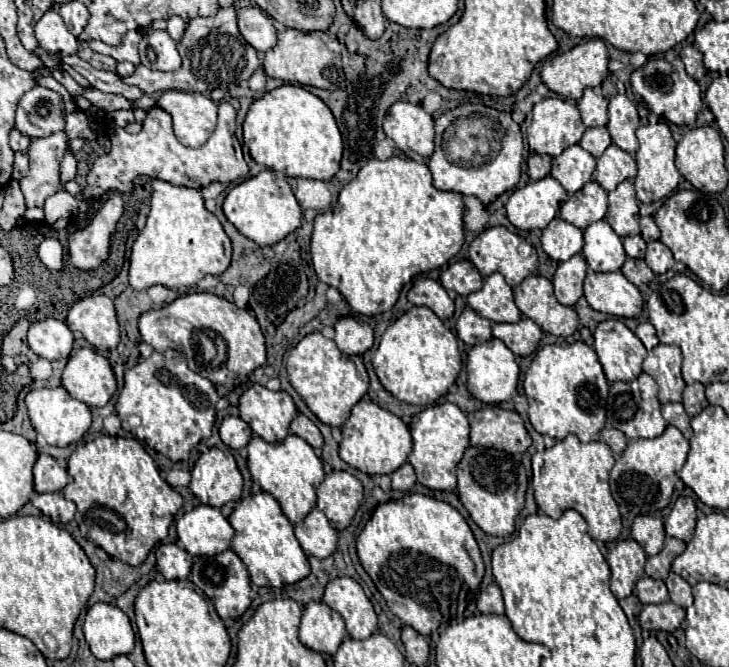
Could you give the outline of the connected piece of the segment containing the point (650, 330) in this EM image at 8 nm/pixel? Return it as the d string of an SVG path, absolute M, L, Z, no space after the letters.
M641 322L641 324L635 328L635 334L637 334L637 338L643 342L643 346L645 346L647 350L651 350L653 346L659 344L659 340L657 340L657 336L655 336L655 328L653 328L651 322Z

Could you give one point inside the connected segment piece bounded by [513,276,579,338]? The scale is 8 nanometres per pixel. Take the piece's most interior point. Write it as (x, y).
(534, 297)

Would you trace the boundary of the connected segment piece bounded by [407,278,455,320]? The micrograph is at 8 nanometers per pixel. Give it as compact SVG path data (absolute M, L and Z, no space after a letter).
M417 278L413 282L407 298L415 306L427 306L427 308L431 308L441 320L443 318L451 318L453 310L455 310L455 304L449 298L447 290L439 282L431 280L431 278Z

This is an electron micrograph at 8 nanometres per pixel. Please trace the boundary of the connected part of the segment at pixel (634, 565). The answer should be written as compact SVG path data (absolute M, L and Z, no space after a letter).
M633 540L617 542L609 554L607 562L611 566L611 592L617 600L633 594L633 586L645 574L643 572L643 548Z

